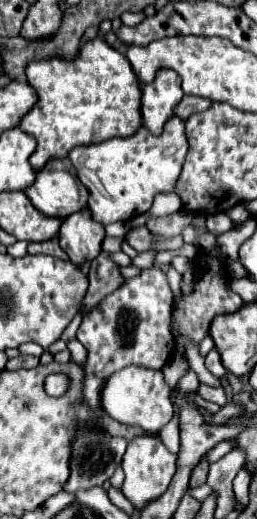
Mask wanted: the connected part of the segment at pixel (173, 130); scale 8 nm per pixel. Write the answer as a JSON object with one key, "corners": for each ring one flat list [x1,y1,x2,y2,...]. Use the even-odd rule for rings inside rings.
{"corners":[[170,117,160,135,148,133,140,127,130,137,116,137,104,143,80,145,68,155,80,181,88,189,88,207,96,221,108,225,112,221,126,221,134,215,146,213,152,207,156,193,172,191,180,169,188,153,188,141,184,133,184,121,180,117]]}

